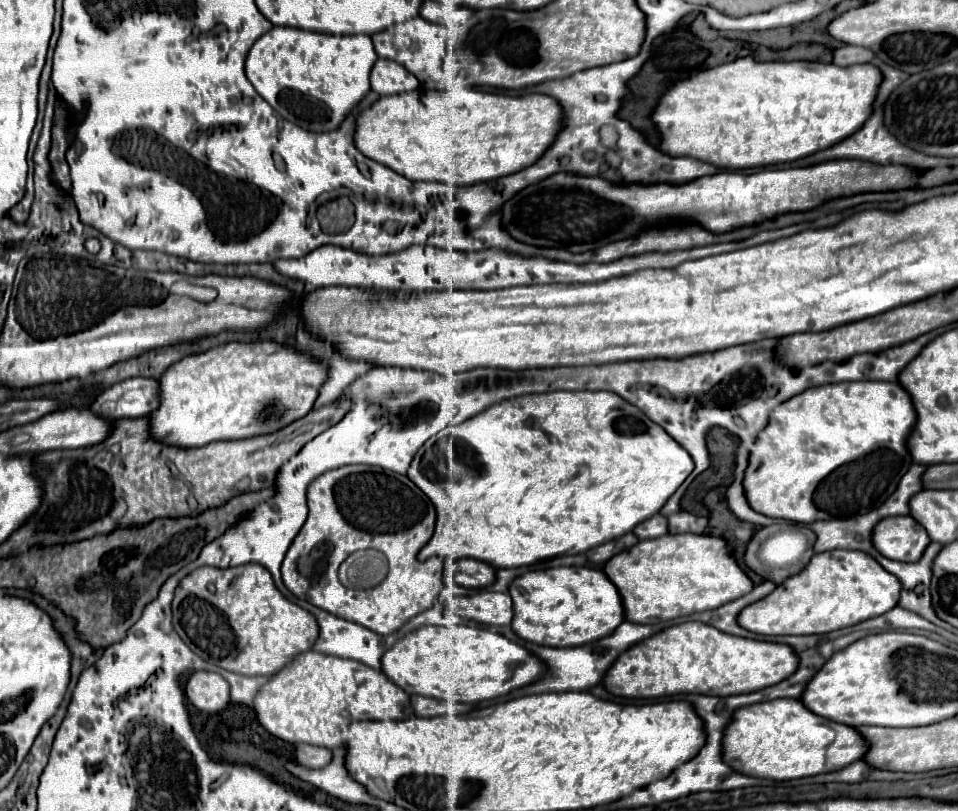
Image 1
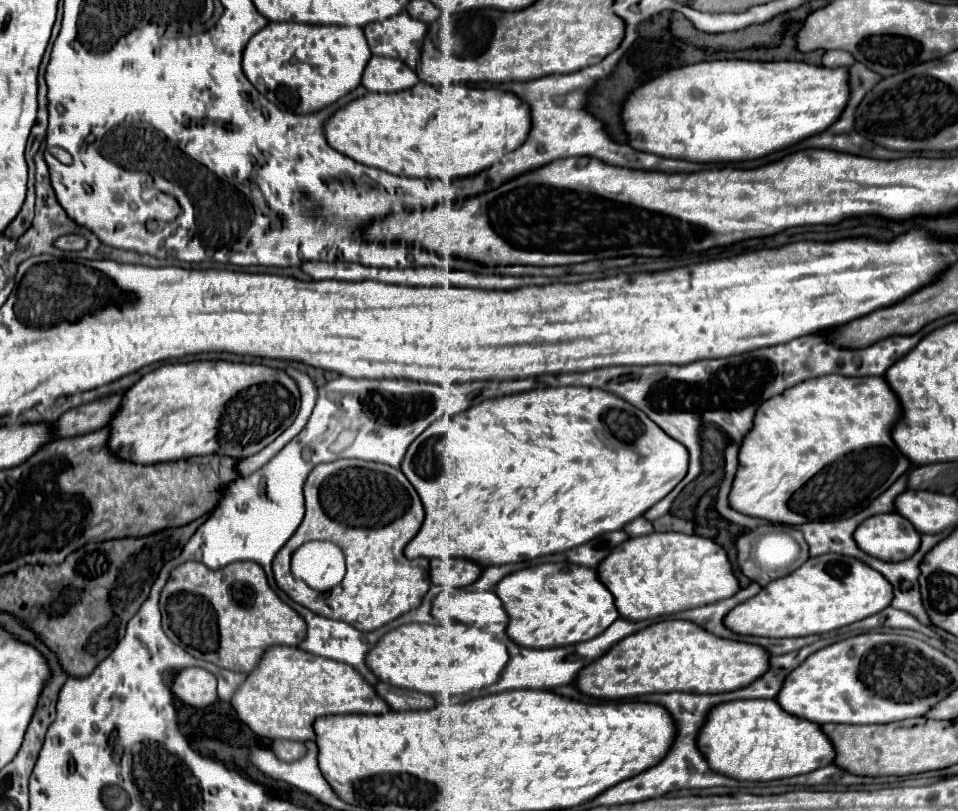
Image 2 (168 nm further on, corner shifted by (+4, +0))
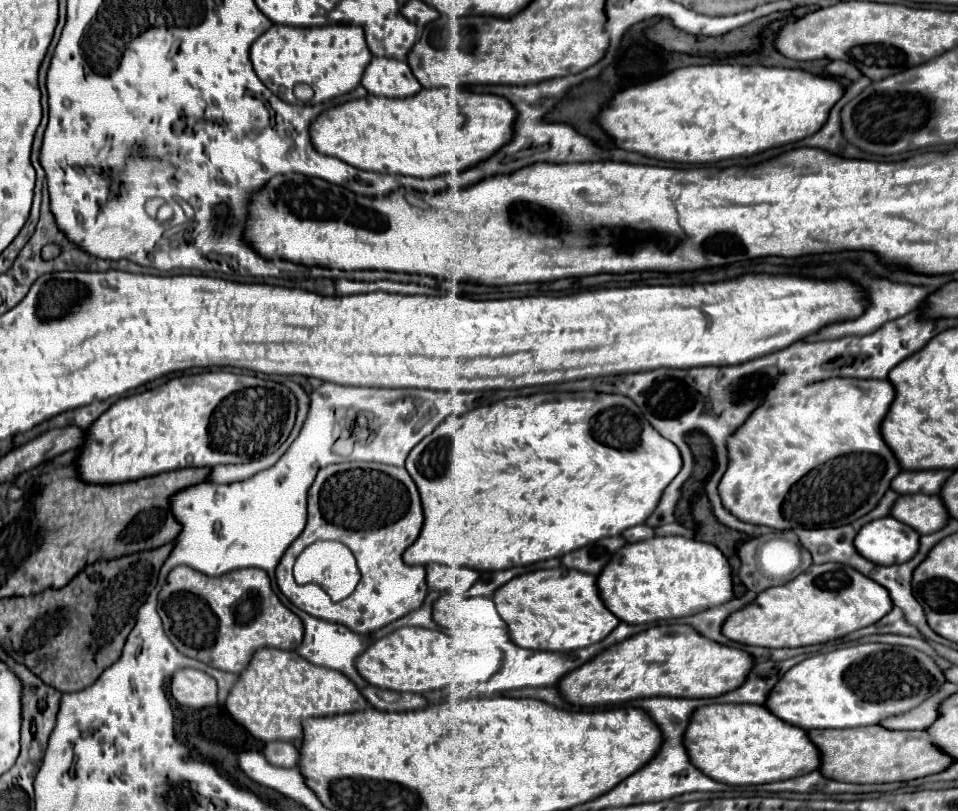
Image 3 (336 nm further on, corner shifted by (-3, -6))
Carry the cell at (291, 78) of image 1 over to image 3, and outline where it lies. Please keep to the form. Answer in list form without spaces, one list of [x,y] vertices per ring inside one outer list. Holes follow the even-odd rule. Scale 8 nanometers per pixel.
[[[273,24],[251,46],[255,74],[287,104],[299,104],[299,100],[293,96],[293,86],[299,82],[305,82],[315,90],[315,96],[307,104],[321,104],[355,90],[361,84],[363,72],[371,58],[373,54],[365,44],[365,34],[359,26],[295,28]]]

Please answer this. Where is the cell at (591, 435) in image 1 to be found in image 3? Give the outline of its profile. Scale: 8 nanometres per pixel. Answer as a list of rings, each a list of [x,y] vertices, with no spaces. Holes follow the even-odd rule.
[[[539,392],[533,396],[507,398],[493,406],[481,406],[463,416],[449,416],[443,424],[439,424],[439,428],[435,428],[435,432],[425,436],[409,452],[405,468],[419,488],[423,512],[425,512],[425,524],[423,524],[419,538],[413,542],[413,546],[405,550],[403,560],[407,564],[427,566],[431,562],[437,562],[445,566],[467,566],[477,572],[485,572],[485,570],[507,570],[513,566],[527,566],[539,560],[563,556],[595,540],[617,536],[631,526],[643,524],[647,516],[651,516],[651,512],[655,510],[655,504],[659,504],[665,488],[681,472],[683,458],[679,454],[679,448],[671,440],[663,438],[641,416],[641,410],[637,408],[637,404],[631,402],[631,398],[627,396],[599,394],[599,392]]]

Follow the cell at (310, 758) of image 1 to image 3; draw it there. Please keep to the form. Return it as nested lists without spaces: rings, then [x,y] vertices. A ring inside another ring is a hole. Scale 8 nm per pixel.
[[[269,742],[265,744],[263,754],[271,764],[283,768],[293,768],[299,762],[299,750],[291,742]]]

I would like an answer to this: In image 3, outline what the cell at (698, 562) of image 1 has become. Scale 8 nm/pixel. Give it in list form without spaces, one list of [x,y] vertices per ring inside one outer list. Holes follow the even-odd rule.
[[[655,536],[623,546],[597,576],[607,608],[627,624],[683,618],[733,600],[731,566],[713,544],[683,536]]]

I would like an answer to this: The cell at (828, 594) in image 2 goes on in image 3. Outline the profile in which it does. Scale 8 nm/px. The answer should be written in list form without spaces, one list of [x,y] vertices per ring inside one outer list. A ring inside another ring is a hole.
[[[813,564],[791,582],[763,590],[753,604],[733,612],[723,634],[739,644],[763,648],[797,648],[843,638],[859,628],[871,626],[889,614],[893,600],[889,592],[865,574],[845,564]]]

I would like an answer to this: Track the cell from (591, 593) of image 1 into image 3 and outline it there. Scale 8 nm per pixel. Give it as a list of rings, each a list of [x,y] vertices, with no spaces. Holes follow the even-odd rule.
[[[567,568],[537,570],[517,576],[493,594],[499,616],[509,628],[511,640],[527,650],[569,652],[601,642],[619,624],[603,604],[597,578]]]

